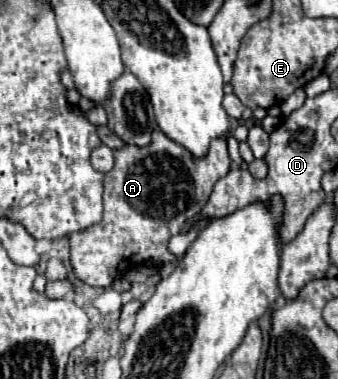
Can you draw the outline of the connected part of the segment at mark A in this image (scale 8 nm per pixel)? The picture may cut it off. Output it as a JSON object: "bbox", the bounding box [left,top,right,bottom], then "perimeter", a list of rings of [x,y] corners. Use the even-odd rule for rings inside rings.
{"bbox":[69,129,231,287],"perimeter":[[[159,129],[153,131],[153,141],[147,147],[123,145],[121,149],[113,149],[113,155],[115,155],[115,165],[109,173],[103,175],[103,187],[105,187],[103,221],[85,231],[69,235],[73,273],[83,283],[95,287],[111,287],[115,277],[123,275],[125,271],[145,261],[161,261],[161,263],[175,261],[176,257],[167,251],[167,241],[181,231],[181,225],[185,225],[187,219],[193,219],[203,209],[203,205],[209,199],[209,193],[213,191],[213,185],[217,183],[217,179],[227,175],[231,165],[225,139],[213,139],[205,157],[193,157],[185,147],[171,141]]]}

